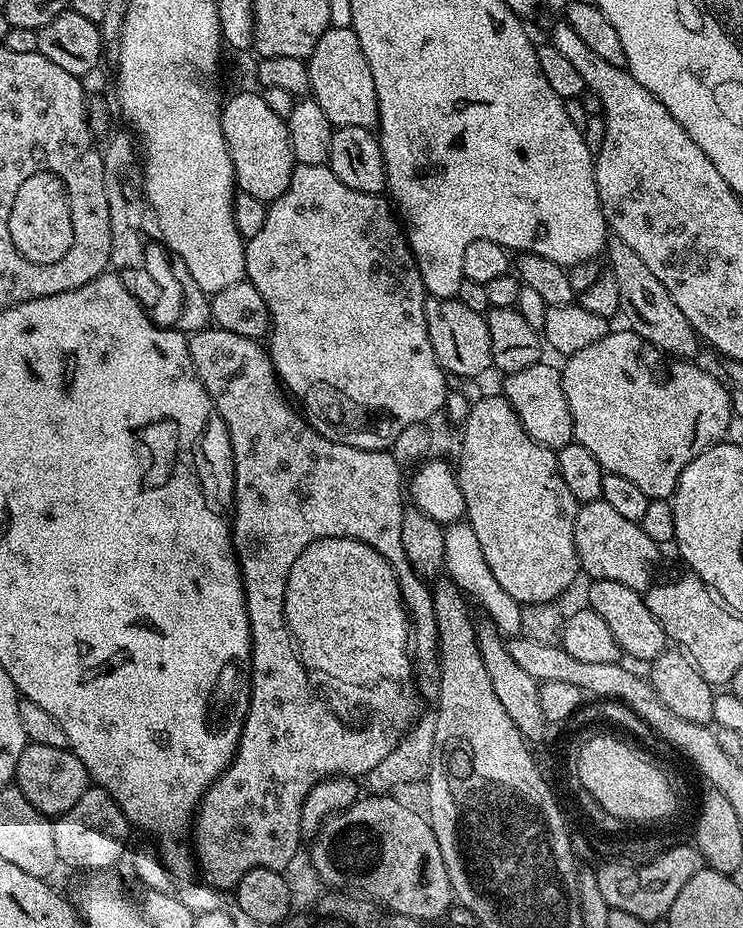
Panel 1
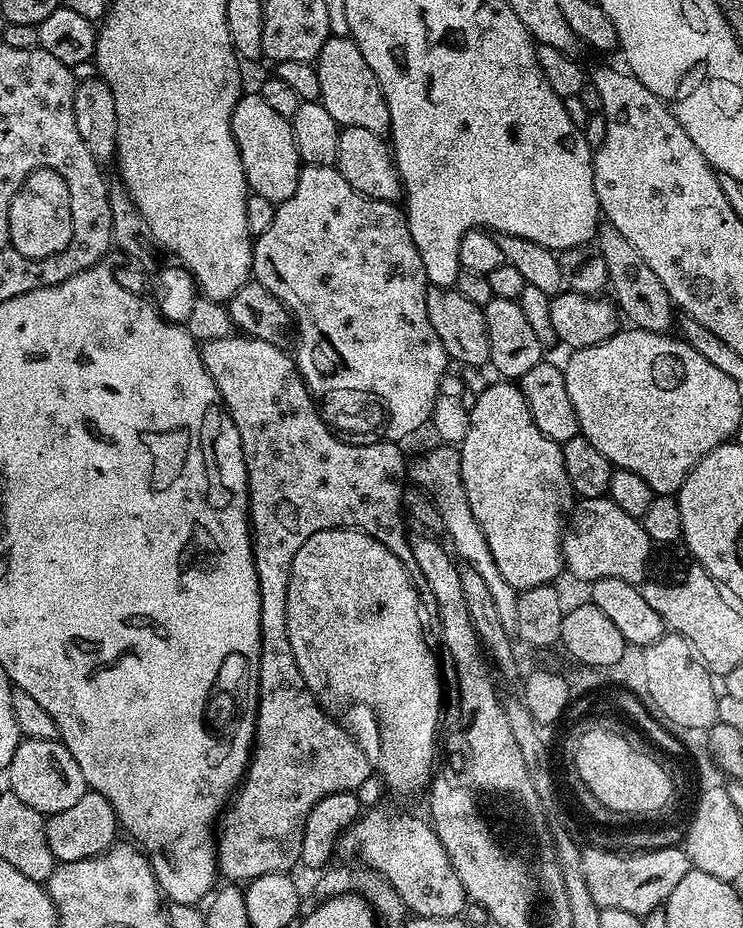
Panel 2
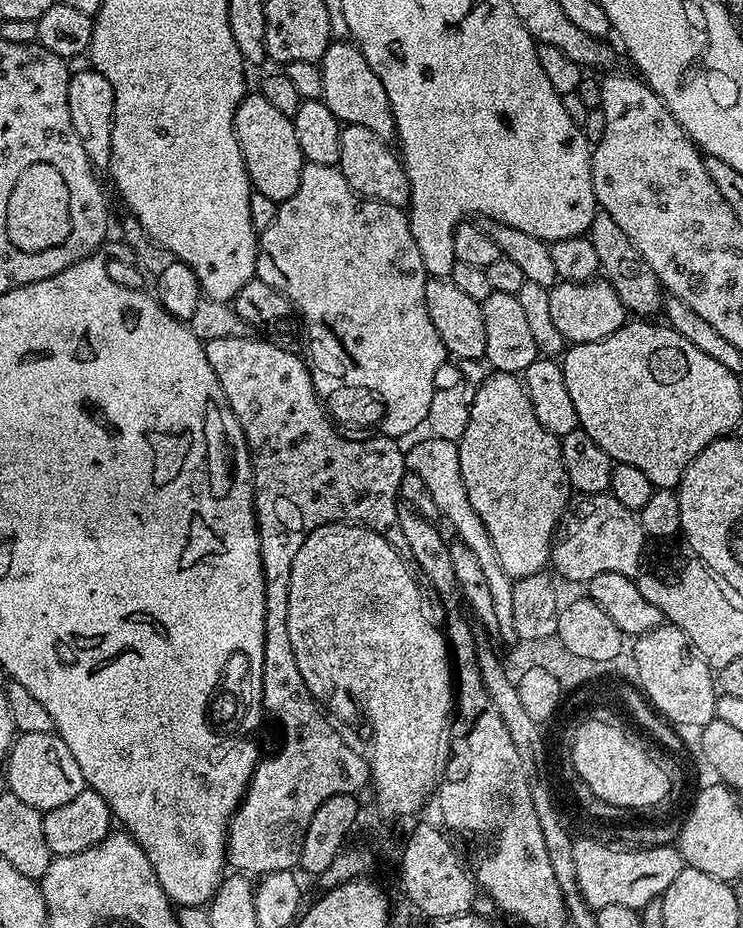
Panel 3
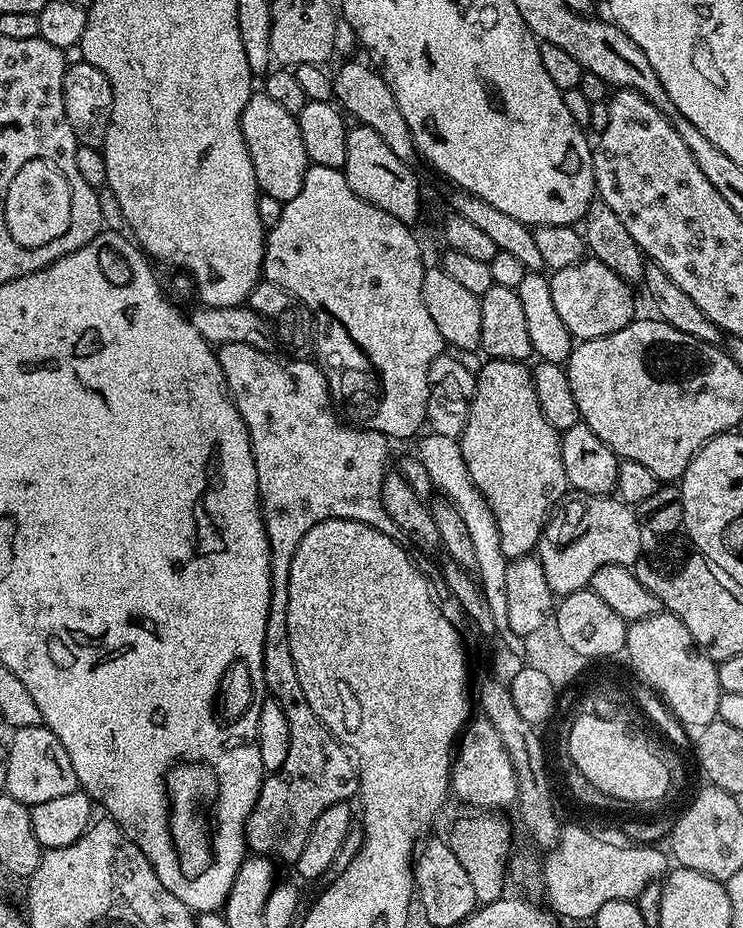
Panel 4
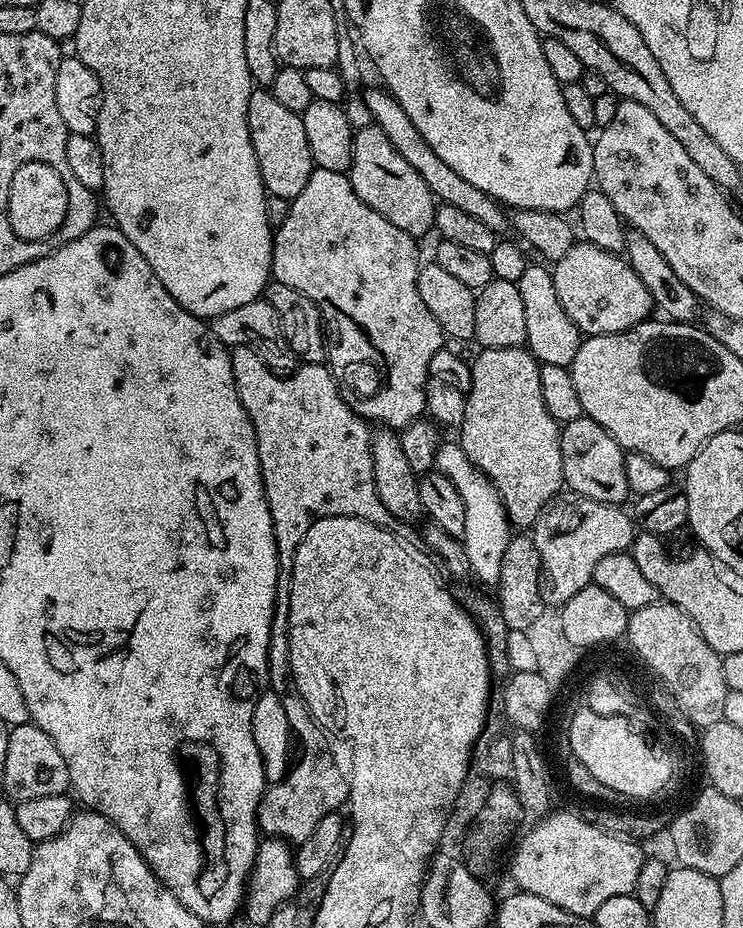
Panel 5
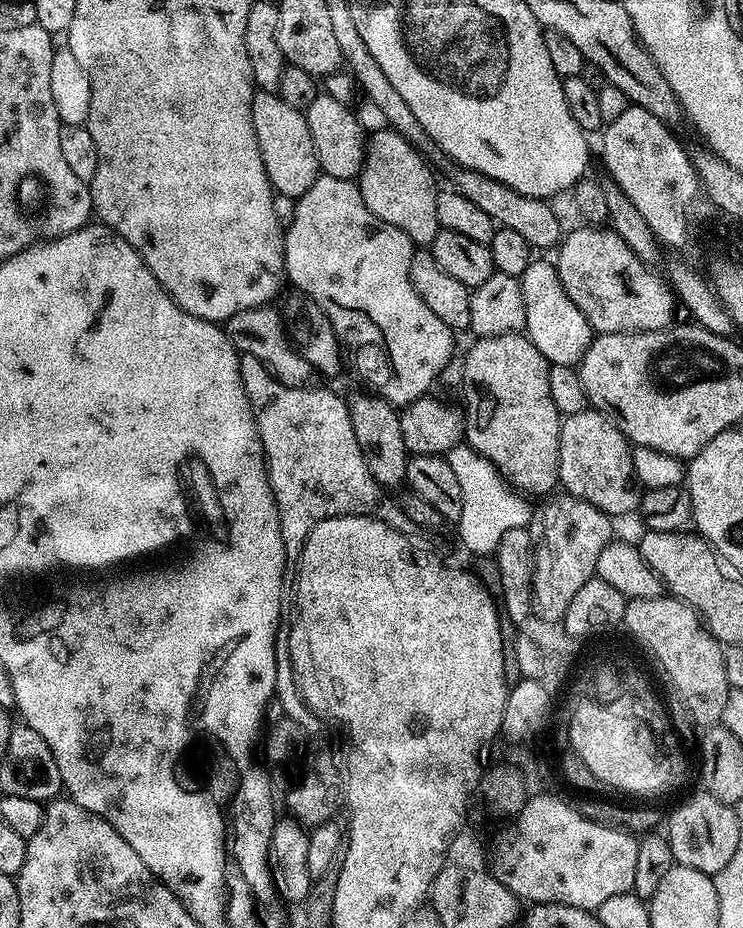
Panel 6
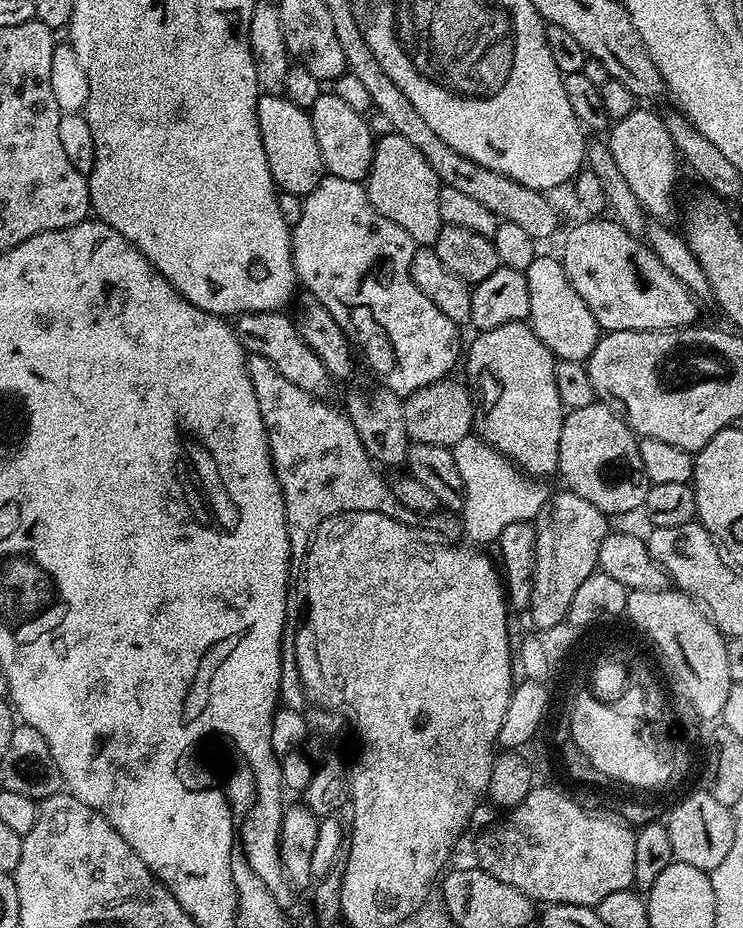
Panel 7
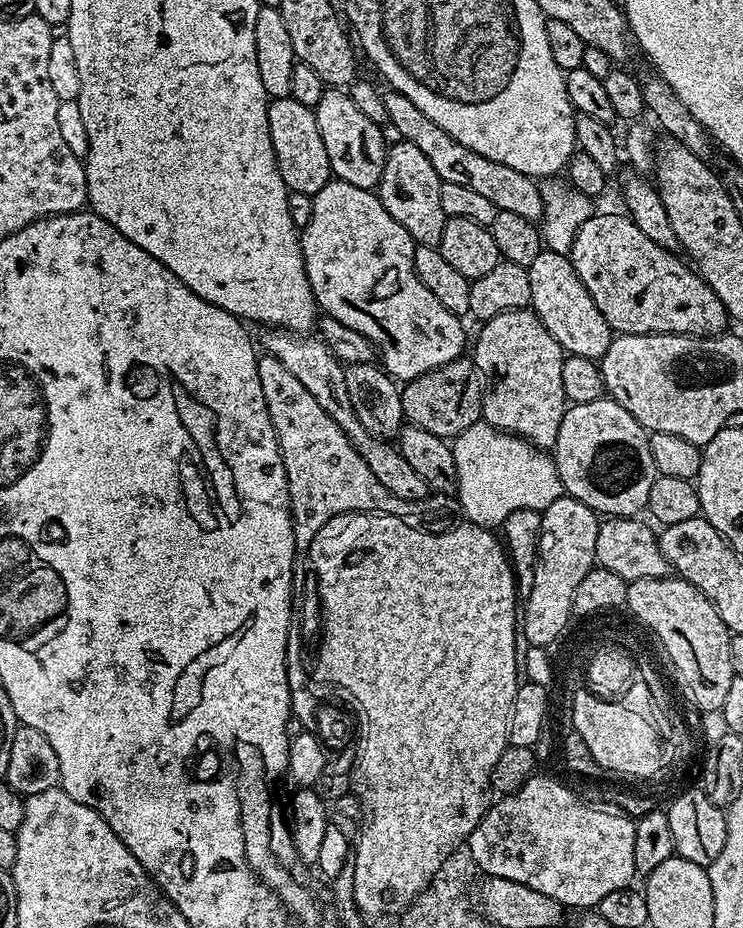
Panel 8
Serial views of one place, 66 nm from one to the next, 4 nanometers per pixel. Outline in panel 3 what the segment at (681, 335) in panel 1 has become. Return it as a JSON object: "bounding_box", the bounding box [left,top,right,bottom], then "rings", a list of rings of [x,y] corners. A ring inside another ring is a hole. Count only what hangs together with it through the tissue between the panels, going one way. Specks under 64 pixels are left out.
{"bounding_box":[588,210,664,314],"rings":[[[603,210],[599,211],[592,220],[588,237],[597,251],[603,277],[612,285],[625,309],[638,314],[652,314],[655,311],[657,313],[664,300],[661,282],[654,274],[654,270],[650,269],[650,264],[638,253],[638,248],[619,227],[618,222]]]}

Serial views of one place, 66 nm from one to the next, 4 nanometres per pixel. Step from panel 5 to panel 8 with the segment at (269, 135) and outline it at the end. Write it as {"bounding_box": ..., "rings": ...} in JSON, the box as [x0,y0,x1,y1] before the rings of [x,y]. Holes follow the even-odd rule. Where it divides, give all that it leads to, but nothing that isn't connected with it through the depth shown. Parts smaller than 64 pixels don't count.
{"bounding_box":[268,96,333,197],"rings":[[[283,96],[277,100],[269,99],[268,117],[270,118],[270,142],[274,142],[274,158],[278,162],[278,170],[282,174],[282,182],[288,187],[289,192],[297,192],[298,194],[306,194],[313,197],[318,194],[318,190],[322,190],[322,186],[326,186],[328,180],[333,179],[332,167],[330,166],[330,157],[326,155],[326,145],[322,142],[322,133],[318,130],[318,118],[313,108],[310,106],[302,106],[302,102],[298,102],[293,96]]]}

